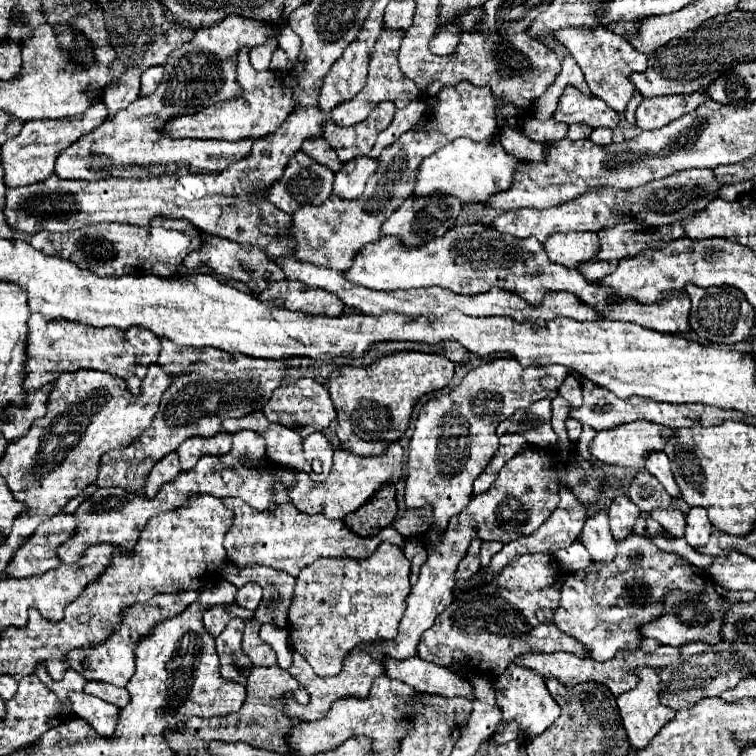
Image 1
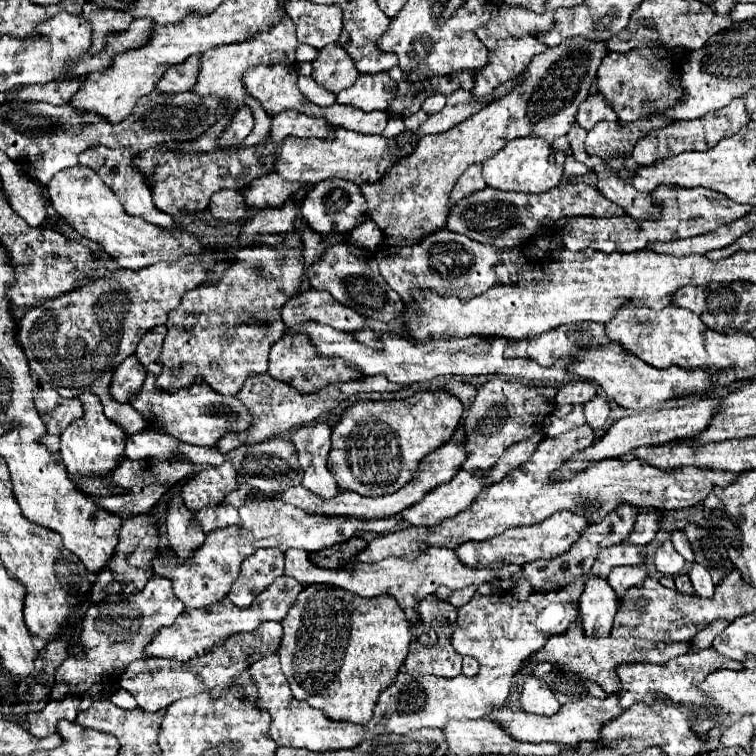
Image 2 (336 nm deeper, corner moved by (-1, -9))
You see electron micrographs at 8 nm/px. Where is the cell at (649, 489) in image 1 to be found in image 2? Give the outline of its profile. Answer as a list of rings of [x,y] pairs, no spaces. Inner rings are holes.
[[[665,541],[665,543],[659,547],[657,555],[655,555],[655,567],[657,567],[663,575],[677,577],[677,575],[681,573],[683,565],[685,565],[683,557],[673,549],[671,541]]]

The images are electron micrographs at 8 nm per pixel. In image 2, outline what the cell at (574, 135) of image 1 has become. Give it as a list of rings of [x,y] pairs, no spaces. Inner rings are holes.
[[[651,115],[649,119],[623,123],[623,121],[601,121],[589,133],[585,141],[585,149],[589,155],[597,155],[603,159],[617,159],[633,151],[635,143],[643,139],[649,131],[667,127],[677,119]]]

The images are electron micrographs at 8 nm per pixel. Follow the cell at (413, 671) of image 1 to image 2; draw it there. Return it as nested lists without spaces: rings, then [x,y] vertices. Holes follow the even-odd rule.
[[[607,695],[605,699],[585,697],[575,703],[565,703],[555,715],[549,715],[549,717],[533,715],[533,713],[525,713],[525,711],[497,709],[497,711],[493,711],[493,719],[499,721],[501,725],[505,725],[505,729],[521,741],[529,741],[529,743],[549,741],[549,743],[577,745],[579,741],[595,741],[595,737],[599,737],[599,727],[603,727],[607,721],[619,717],[619,713],[623,713],[623,707],[619,705],[619,697]]]

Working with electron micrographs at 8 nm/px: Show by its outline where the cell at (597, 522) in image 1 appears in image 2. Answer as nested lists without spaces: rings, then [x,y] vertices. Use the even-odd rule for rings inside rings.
[[[589,579],[581,595],[583,633],[587,637],[609,637],[613,617],[617,613],[617,599],[605,579]]]

